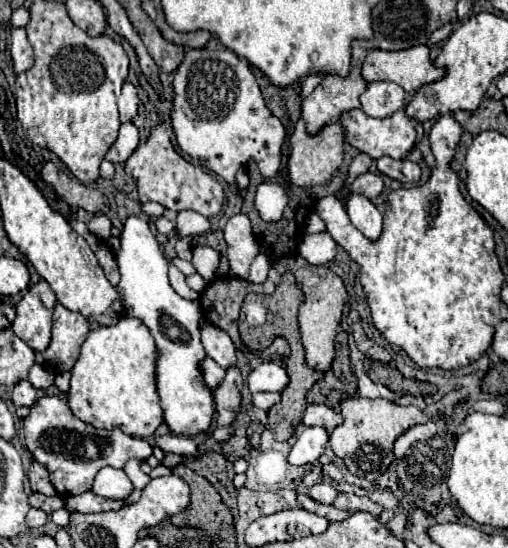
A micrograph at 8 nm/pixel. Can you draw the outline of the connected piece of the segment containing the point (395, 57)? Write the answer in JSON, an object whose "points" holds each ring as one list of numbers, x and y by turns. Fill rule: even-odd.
{"points":[[416,45,404,51,368,51,362,65,364,81,394,81,404,91,414,93,424,83,444,77,444,69,436,69,430,61,426,45]]}

